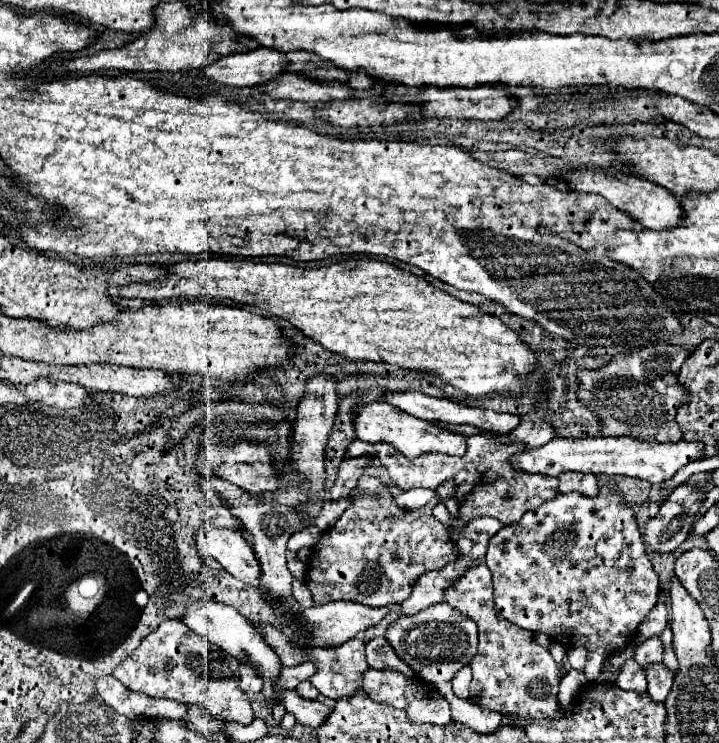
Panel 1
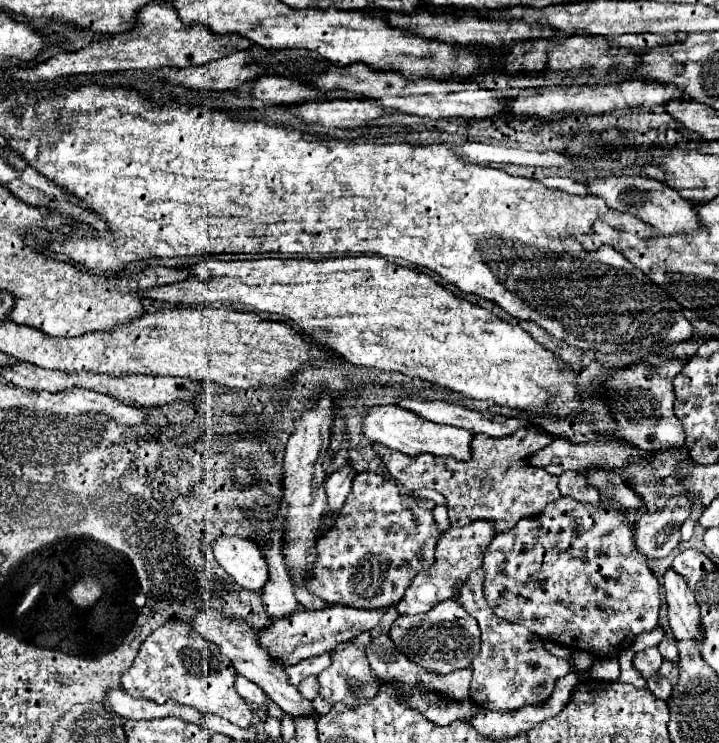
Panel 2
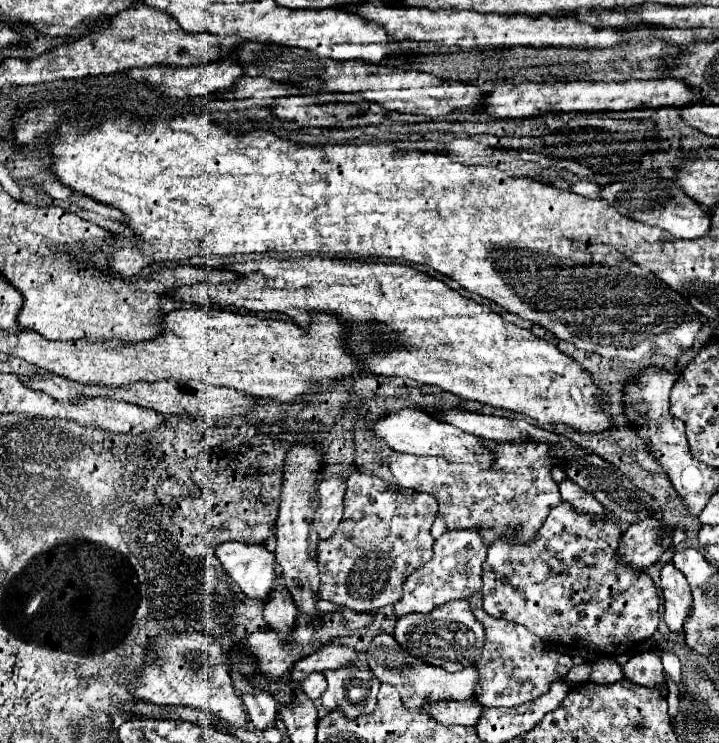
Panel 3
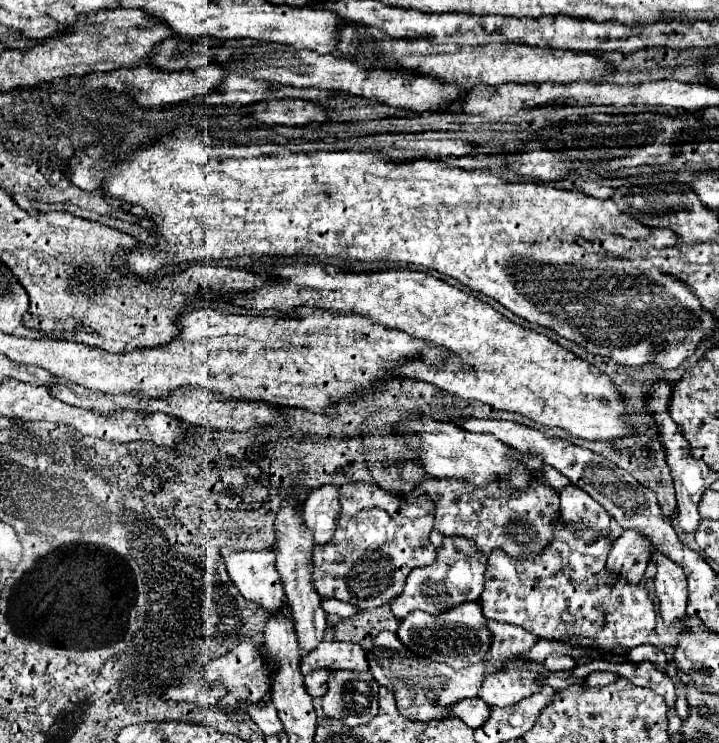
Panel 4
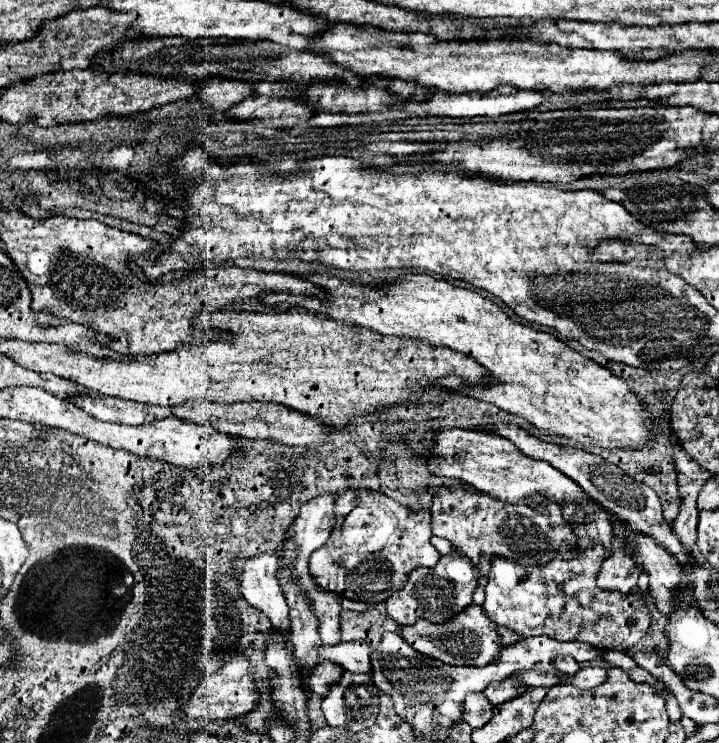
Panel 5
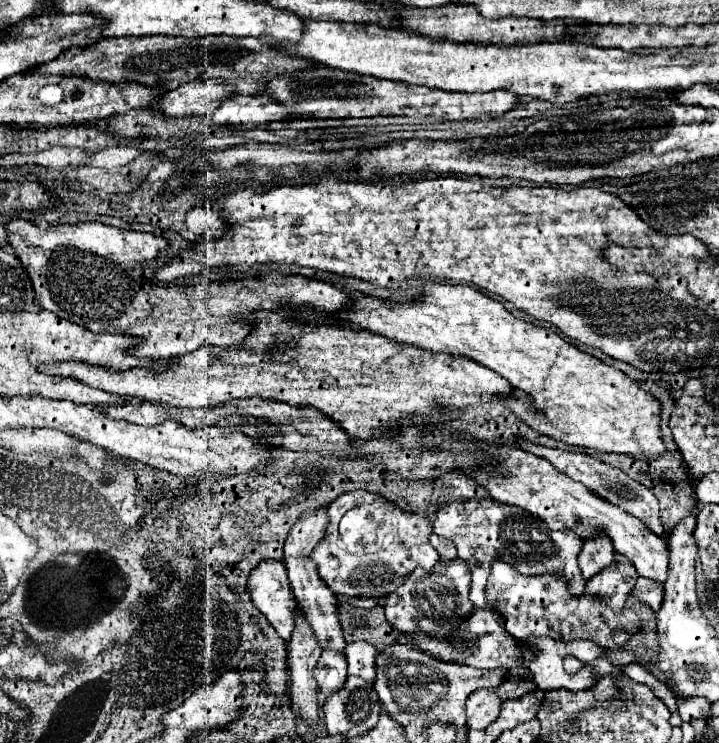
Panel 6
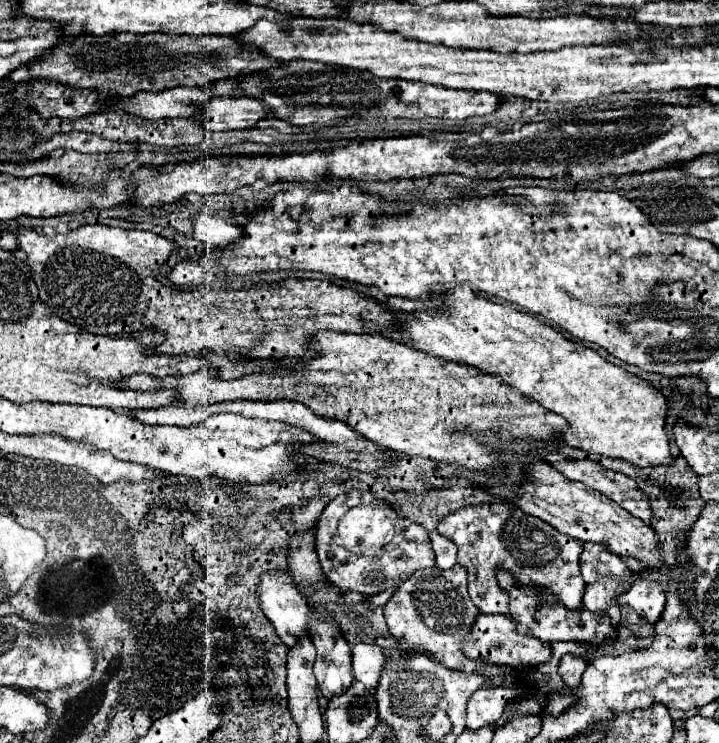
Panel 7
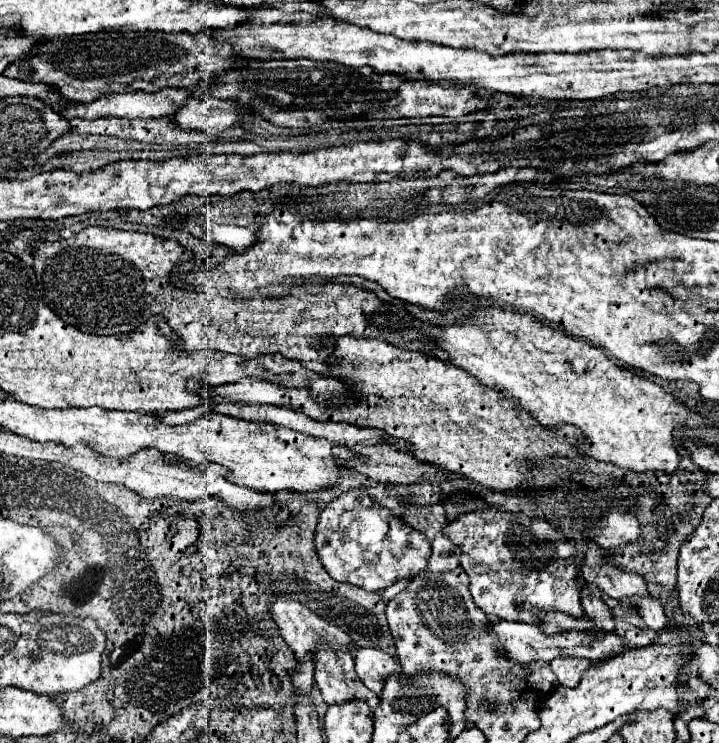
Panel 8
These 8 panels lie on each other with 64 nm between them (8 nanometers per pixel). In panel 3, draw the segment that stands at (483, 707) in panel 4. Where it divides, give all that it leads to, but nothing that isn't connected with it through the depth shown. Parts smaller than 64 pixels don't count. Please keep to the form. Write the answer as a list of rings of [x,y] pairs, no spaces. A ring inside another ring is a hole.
[[[474,698],[464,700],[464,702],[454,702],[454,700],[440,700],[440,702],[430,702],[424,706],[424,710],[440,724],[462,724],[462,726],[476,726],[482,706],[476,704]]]

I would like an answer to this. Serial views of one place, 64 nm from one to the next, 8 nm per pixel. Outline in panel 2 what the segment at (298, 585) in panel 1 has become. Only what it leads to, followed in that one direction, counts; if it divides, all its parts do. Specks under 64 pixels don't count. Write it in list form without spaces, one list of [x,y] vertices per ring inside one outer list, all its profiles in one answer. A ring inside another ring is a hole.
[[[301,587],[294,592],[296,600],[308,610],[319,610],[326,604],[320,598],[311,594],[305,587]]]

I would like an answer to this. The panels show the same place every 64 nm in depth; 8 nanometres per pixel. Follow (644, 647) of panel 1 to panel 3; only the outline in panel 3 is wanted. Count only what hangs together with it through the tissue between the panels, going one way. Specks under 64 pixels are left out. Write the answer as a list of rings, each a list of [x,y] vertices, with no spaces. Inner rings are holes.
[[[652,652],[634,654],[628,660],[628,664],[622,666],[622,672],[624,672],[624,676],[628,680],[632,680],[632,682],[636,682],[640,686],[656,688],[656,684],[666,684],[660,656],[656,656]]]

